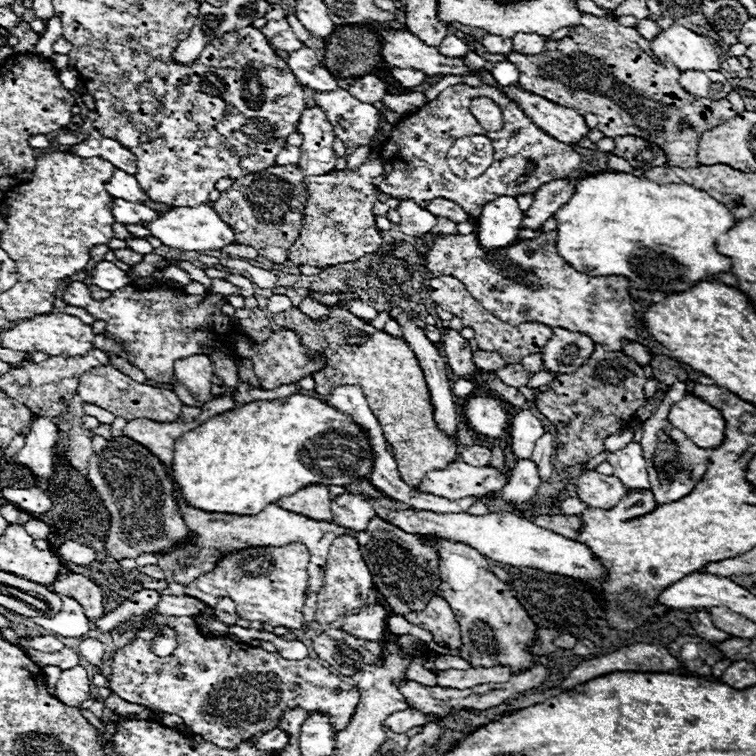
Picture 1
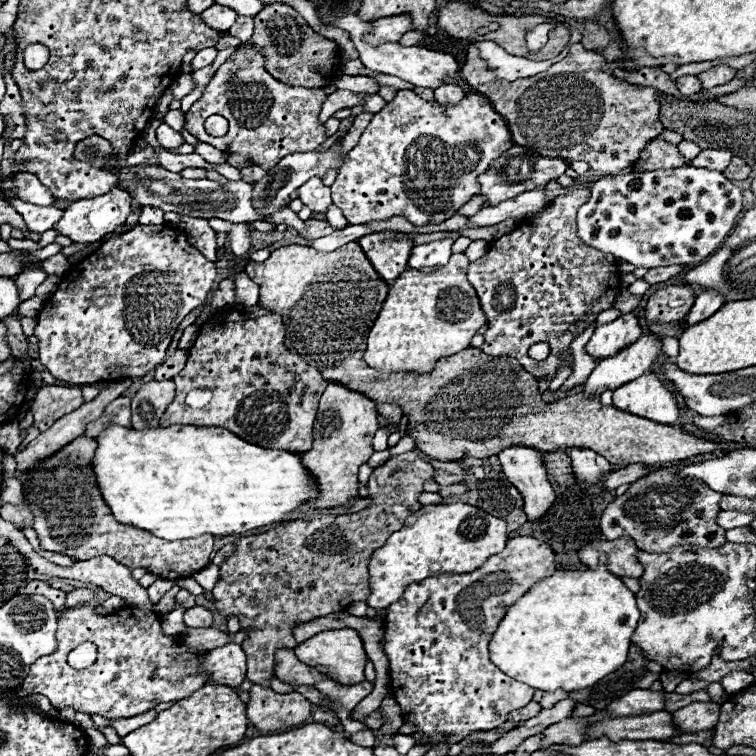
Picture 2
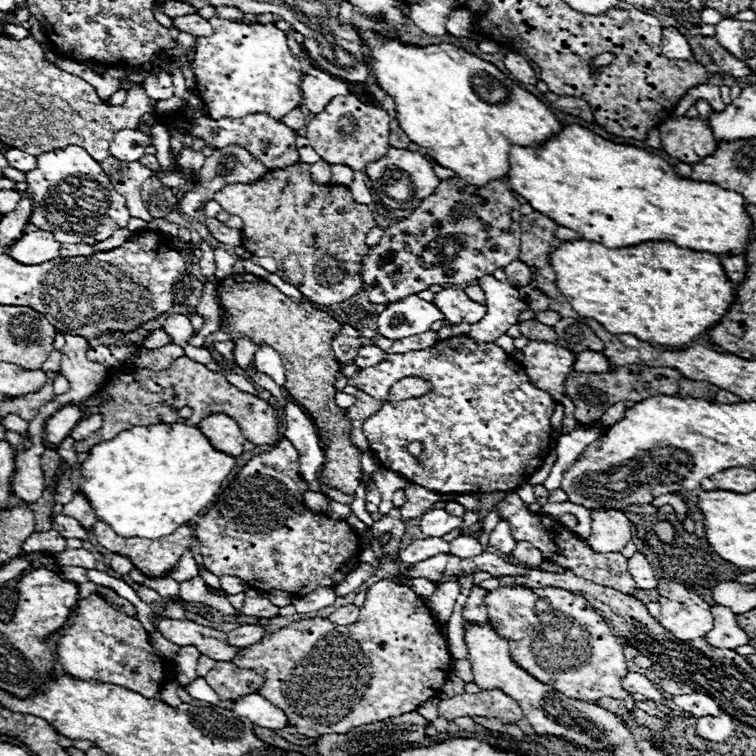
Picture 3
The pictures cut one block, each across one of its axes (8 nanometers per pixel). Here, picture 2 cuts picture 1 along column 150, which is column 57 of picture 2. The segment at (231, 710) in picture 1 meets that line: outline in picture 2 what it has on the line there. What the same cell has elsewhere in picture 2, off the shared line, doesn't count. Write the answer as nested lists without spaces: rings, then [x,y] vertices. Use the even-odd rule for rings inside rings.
[[[82,604],[76,608],[68,608],[58,614],[58,650],[50,656],[44,656],[42,660],[36,660],[30,666],[30,674],[24,678],[22,686],[16,690],[18,698],[30,696],[30,694],[42,694],[50,700],[52,708],[64,710],[74,708],[76,712],[86,714],[100,714],[104,718],[132,718],[138,714],[144,714],[152,708],[156,708],[162,702],[180,700],[190,696],[190,692],[196,692],[206,684],[206,676],[198,674],[198,664],[202,662],[202,656],[206,652],[194,652],[186,646],[178,644],[178,636],[166,636],[160,630],[160,620],[152,610],[138,610],[138,608],[122,608],[114,614],[100,616],[94,612],[92,604]],[[82,642],[92,642],[98,648],[98,660],[84,670],[74,670],[68,666],[66,656],[70,650],[74,650]]]

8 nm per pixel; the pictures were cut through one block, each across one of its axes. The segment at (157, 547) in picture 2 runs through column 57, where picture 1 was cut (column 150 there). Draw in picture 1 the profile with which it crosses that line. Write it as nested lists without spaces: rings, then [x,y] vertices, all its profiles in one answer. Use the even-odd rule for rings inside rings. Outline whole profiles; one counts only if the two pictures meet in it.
[[[118,436],[92,458],[96,468],[88,468],[88,480],[110,512],[110,534],[106,540],[110,556],[120,560],[138,558],[144,552],[168,552],[174,542],[188,536],[186,524],[172,498],[172,480],[164,464],[160,464],[148,448],[132,438]]]

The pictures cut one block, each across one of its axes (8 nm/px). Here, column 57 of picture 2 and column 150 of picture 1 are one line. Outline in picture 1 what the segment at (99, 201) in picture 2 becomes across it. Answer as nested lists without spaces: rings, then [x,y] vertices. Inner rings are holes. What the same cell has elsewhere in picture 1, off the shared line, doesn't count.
[[[202,204],[196,208],[186,208],[186,206],[172,208],[172,210],[164,212],[158,220],[154,220],[154,224],[146,224],[146,228],[162,244],[166,244],[170,248],[178,248],[178,250],[194,250],[194,252],[214,250],[214,252],[218,252],[224,246],[234,244],[234,230],[224,220],[220,220],[216,210],[208,204]]]

